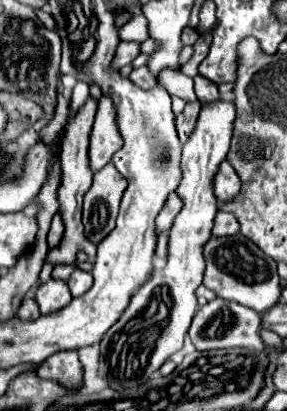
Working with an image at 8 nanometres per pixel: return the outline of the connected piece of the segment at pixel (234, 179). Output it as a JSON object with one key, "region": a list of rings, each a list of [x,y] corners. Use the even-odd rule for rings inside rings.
{"region":[[[225,159],[219,165],[219,173],[215,173],[215,197],[217,201],[231,201],[241,189],[241,181],[231,167],[231,163]]]}

